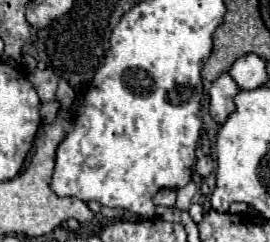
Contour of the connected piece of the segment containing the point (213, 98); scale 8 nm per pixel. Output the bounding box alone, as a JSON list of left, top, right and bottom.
[210,73,240,125]

